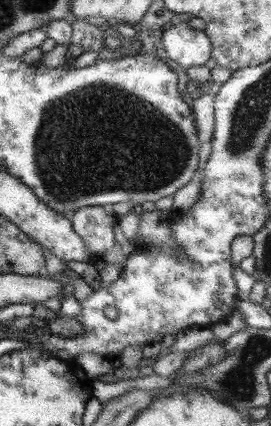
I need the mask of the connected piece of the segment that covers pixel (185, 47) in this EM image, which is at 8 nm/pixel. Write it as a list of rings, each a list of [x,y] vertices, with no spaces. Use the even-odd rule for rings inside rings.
[[[173,20],[171,27],[162,31],[160,40],[167,57],[185,69],[203,66],[210,57],[209,38],[187,22]]]

